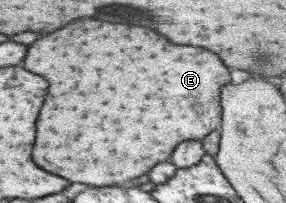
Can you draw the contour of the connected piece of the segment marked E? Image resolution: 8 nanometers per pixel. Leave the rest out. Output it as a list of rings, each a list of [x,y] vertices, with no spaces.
[[[76,18],[30,44],[24,68],[50,82],[36,120],[34,164],[64,180],[88,186],[131,184],[126,180],[146,175],[154,164],[168,161],[178,142],[200,140],[218,129],[220,86],[230,82],[228,68],[216,54],[204,48],[170,44],[148,28],[126,28],[124,24],[108,24],[92,18]]]

